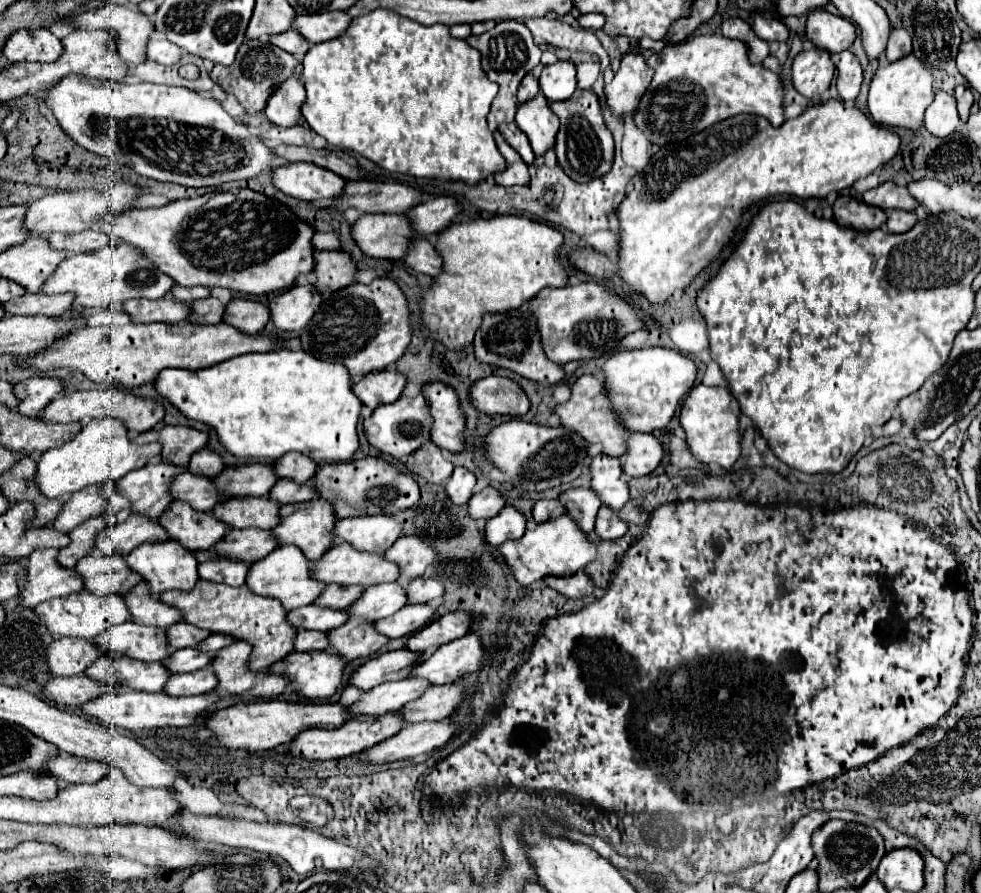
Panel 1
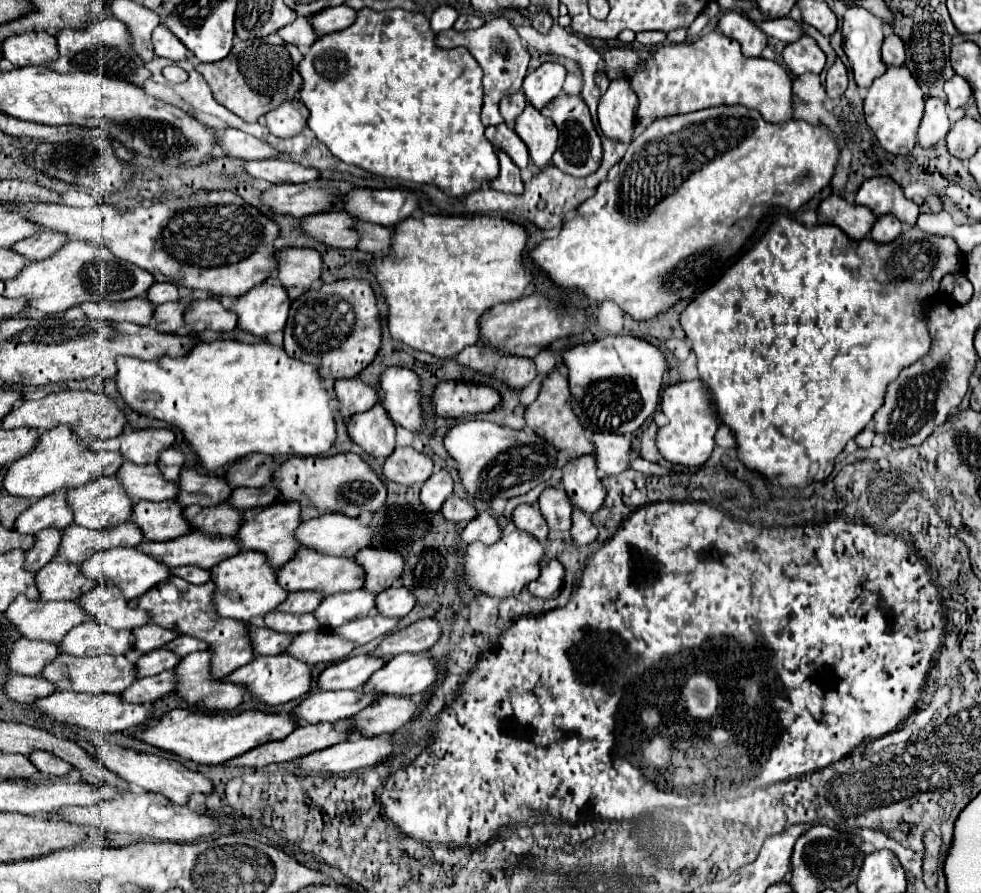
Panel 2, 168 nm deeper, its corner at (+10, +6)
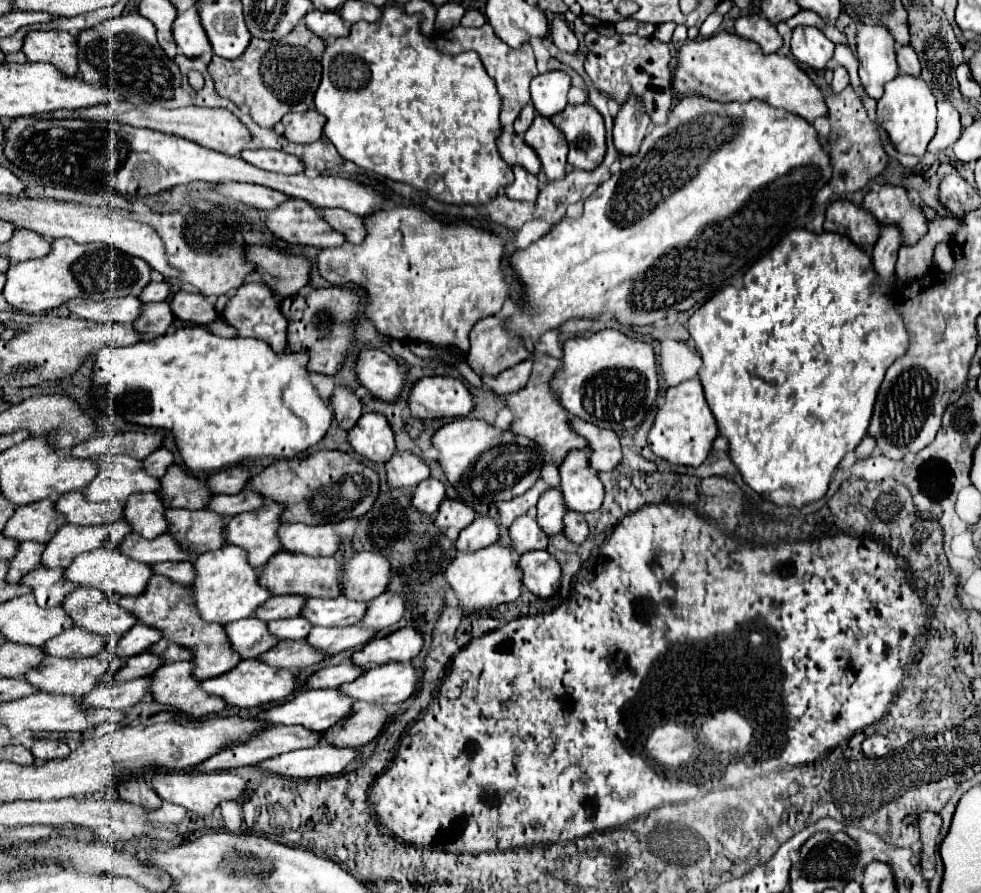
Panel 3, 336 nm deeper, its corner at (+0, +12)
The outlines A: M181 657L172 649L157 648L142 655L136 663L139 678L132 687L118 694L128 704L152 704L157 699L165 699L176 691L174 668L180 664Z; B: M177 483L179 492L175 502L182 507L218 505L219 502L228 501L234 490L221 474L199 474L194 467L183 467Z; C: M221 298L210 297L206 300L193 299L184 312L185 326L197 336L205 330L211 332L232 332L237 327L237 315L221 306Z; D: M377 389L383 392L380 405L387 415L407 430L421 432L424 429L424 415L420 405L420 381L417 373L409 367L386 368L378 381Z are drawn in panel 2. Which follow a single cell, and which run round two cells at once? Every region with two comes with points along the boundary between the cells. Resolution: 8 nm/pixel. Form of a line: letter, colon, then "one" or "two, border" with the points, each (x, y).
A: two, border (173, 670), (165, 669), (154, 675), (139, 678)
B: one
C: one
D: one

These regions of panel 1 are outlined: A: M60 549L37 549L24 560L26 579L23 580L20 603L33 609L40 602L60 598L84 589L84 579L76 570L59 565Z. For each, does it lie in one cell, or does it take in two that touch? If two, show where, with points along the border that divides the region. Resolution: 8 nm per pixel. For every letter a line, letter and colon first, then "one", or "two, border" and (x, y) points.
A: one

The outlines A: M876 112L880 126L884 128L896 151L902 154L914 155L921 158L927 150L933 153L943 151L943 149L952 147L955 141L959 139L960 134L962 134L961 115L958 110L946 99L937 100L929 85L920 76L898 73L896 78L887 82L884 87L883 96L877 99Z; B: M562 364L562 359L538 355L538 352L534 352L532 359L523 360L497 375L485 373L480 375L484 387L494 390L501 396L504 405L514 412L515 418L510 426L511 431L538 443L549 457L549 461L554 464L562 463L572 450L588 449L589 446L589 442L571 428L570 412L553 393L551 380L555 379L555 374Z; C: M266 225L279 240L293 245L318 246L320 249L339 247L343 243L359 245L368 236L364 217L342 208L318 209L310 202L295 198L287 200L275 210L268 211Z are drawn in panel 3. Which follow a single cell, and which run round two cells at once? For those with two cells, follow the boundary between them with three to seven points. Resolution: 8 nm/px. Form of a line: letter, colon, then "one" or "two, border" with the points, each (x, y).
A: two, border (937, 100), (935, 102), (937, 127), (927, 144), (928, 149)
B: two, border (533, 358), (532, 368), (526, 383), (517, 391), (504, 393), (501, 396)
C: two, border (320, 209), (319, 212), (348, 242)

